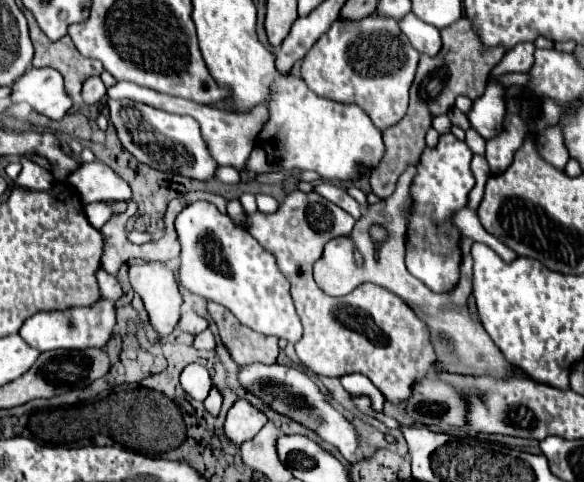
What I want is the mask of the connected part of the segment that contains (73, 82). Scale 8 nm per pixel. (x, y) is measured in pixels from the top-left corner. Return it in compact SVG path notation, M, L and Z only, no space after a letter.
M32 17L28 19L28 27L30 27L32 45L36 49L32 65L58 69L64 77L64 85L66 85L66 91L70 97L76 99L80 95L82 83L88 77L100 75L104 71L100 61L80 57L80 53L72 45L70 35L66 35L60 41L48 41L48 37L44 37L44 33L40 33L40 27L36 25L36 21L32 21Z

